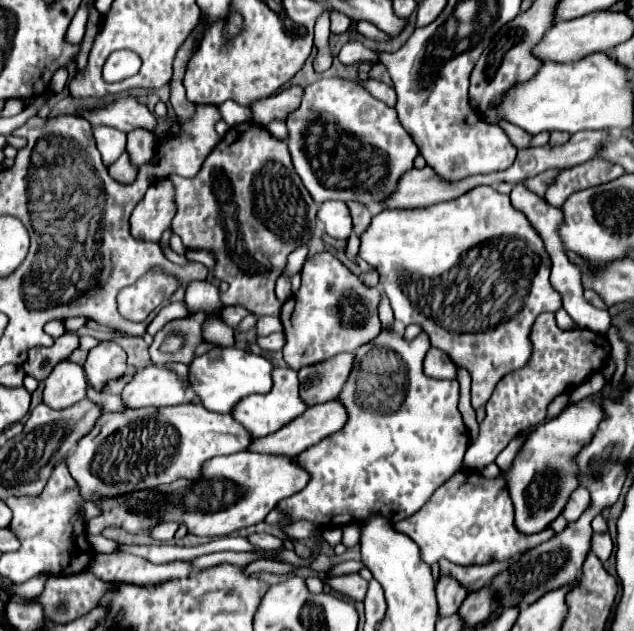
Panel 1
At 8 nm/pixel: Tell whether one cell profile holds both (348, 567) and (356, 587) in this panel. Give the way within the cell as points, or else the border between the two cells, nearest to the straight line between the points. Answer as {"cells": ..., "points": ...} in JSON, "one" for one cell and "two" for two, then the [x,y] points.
{"cells":"two","points":[[327,575],[342,576],[351,575],[354,573],[358,574]]}

